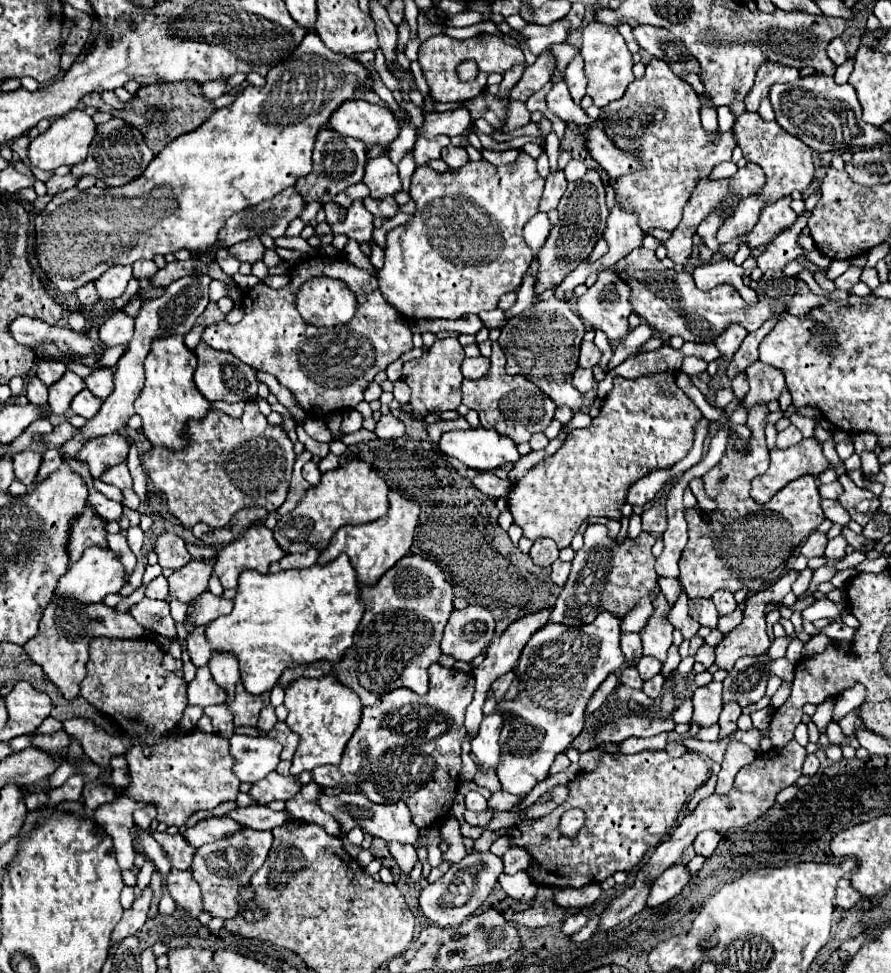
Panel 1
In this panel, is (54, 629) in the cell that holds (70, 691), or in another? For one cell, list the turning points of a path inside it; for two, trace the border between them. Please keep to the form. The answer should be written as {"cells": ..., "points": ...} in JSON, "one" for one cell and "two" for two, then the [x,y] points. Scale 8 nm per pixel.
{"cells":"one","points":[[57,661]]}

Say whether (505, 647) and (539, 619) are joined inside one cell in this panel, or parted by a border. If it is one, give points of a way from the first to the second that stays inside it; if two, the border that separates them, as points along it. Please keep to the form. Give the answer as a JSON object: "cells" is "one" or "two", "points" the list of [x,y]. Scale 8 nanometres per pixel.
{"cells":"one","points":[[521,635]]}

